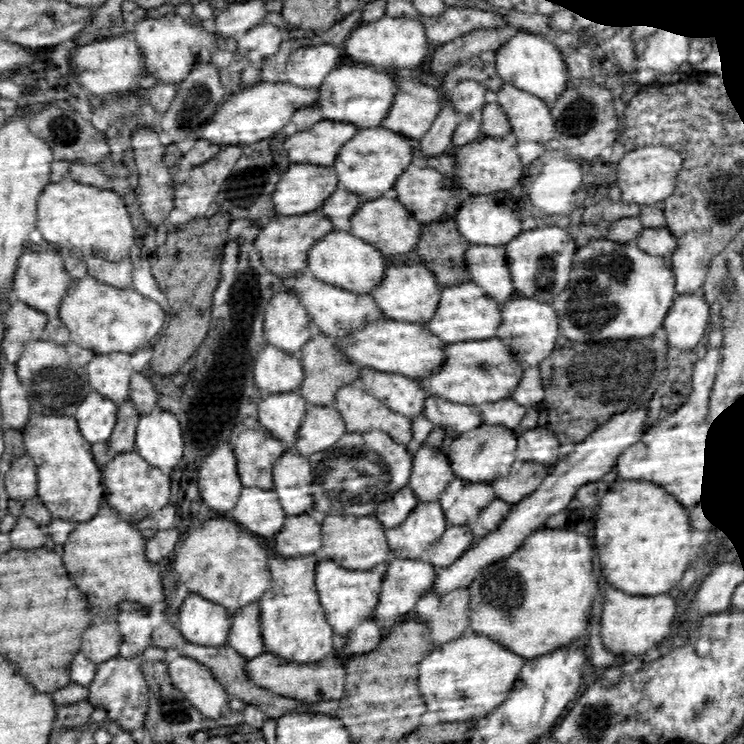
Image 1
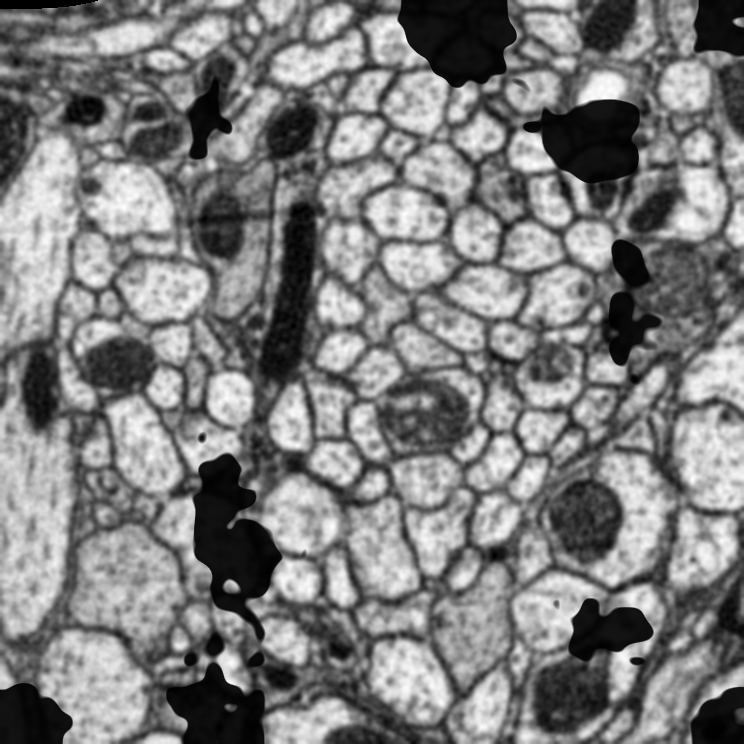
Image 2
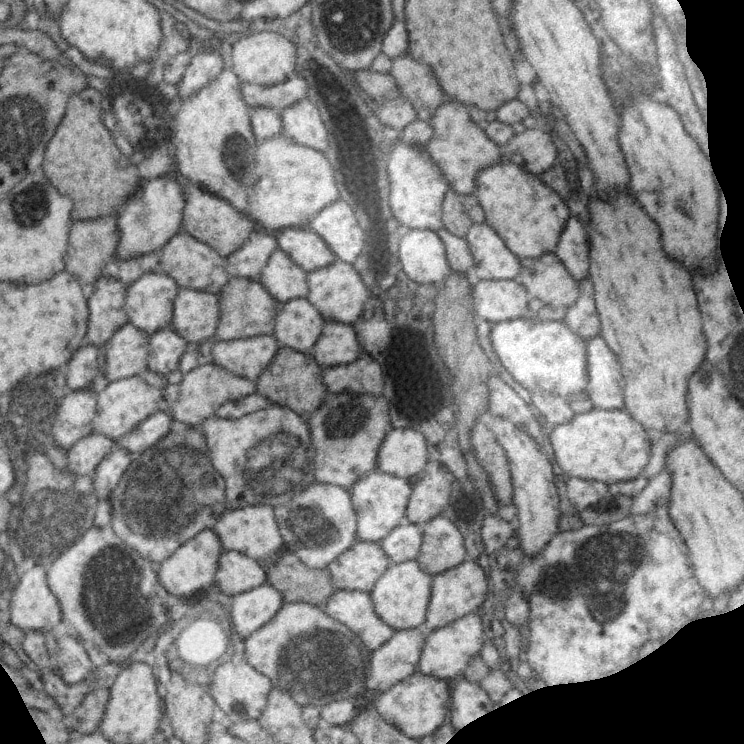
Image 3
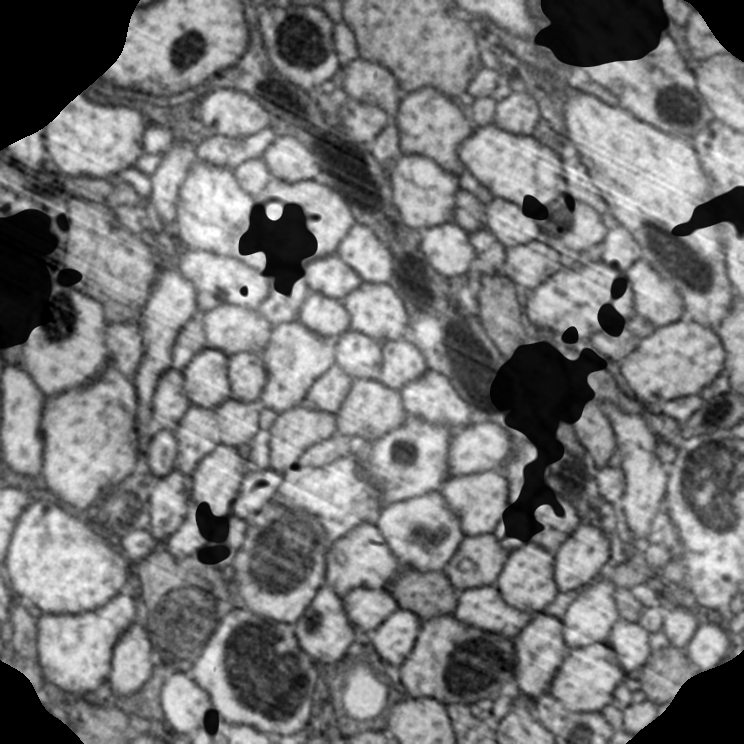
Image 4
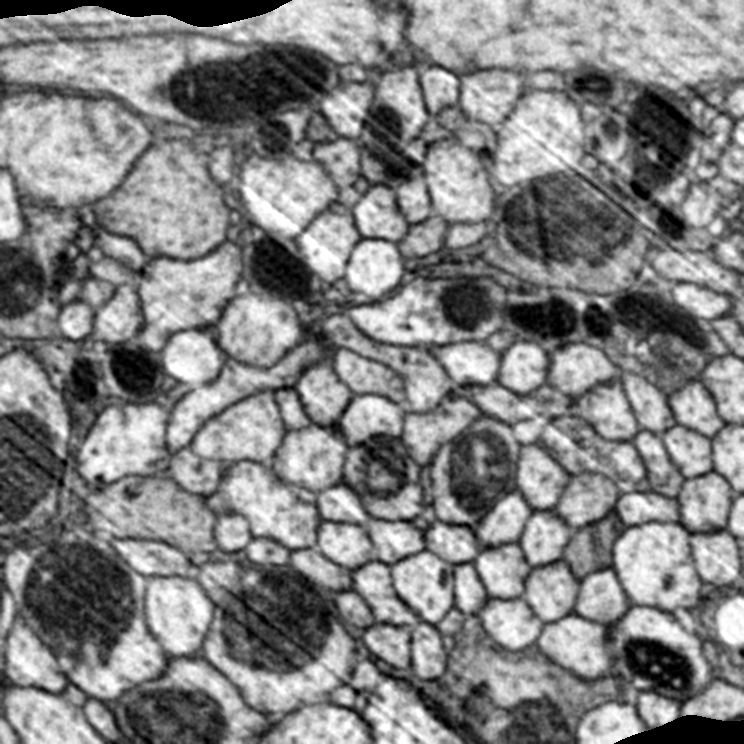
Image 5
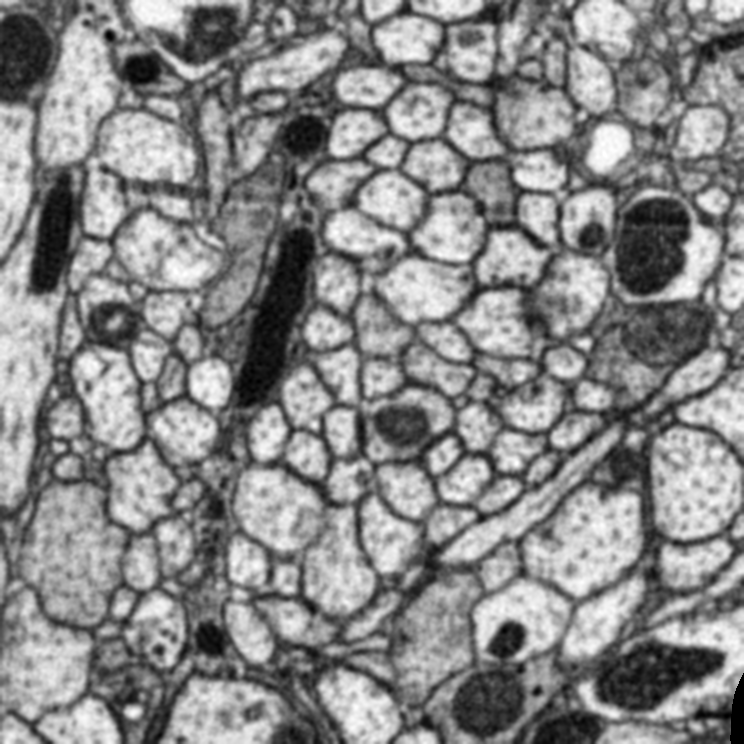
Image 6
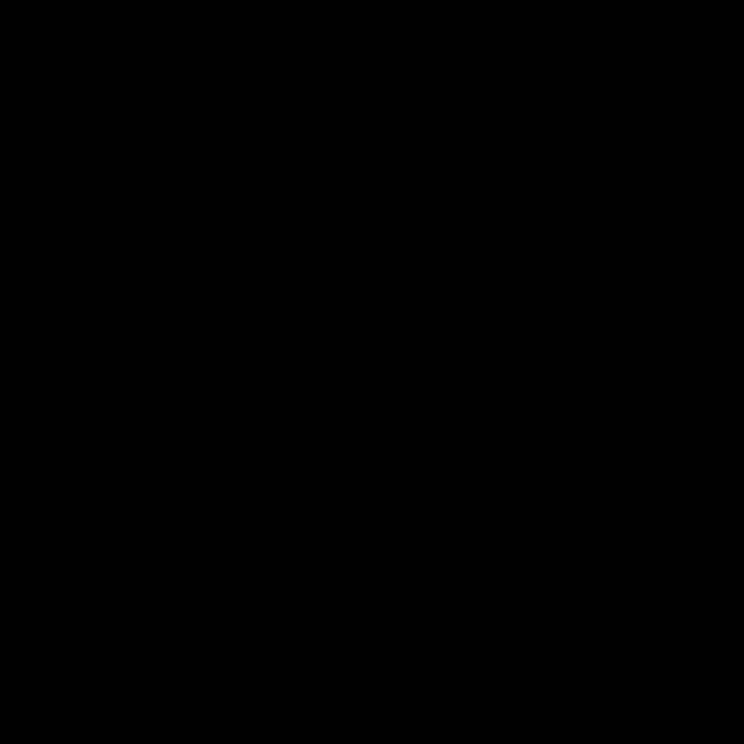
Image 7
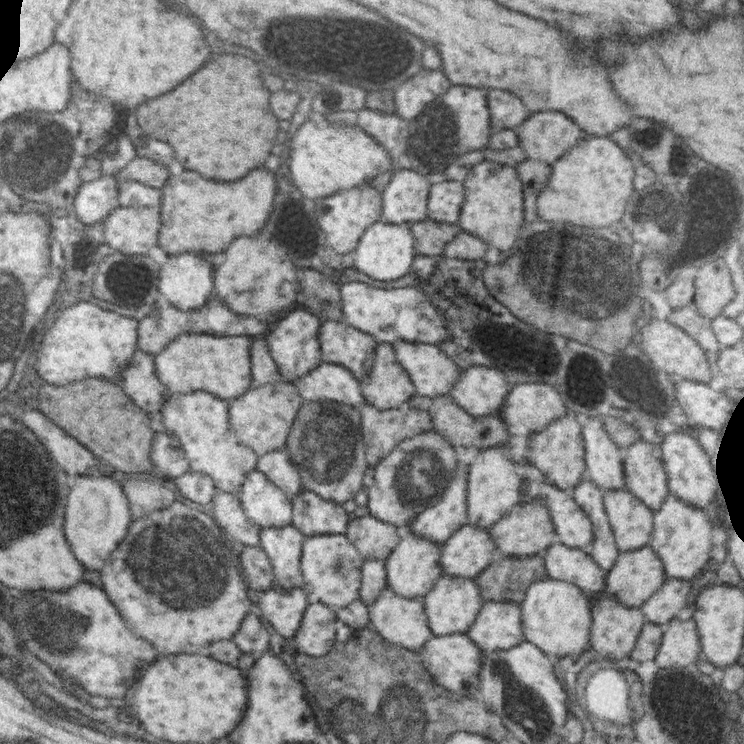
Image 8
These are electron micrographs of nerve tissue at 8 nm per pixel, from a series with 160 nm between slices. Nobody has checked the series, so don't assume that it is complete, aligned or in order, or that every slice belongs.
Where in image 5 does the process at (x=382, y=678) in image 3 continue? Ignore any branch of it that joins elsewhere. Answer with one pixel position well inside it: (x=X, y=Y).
(x=703, y=504)

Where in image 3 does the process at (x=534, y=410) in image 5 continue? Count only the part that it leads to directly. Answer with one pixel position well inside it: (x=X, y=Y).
(x=293, y=379)

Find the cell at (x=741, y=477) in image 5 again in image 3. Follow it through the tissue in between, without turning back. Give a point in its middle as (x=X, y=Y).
(x=447, y=650)

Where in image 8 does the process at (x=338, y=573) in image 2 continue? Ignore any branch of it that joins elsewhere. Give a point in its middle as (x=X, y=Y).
(x=163, y=326)

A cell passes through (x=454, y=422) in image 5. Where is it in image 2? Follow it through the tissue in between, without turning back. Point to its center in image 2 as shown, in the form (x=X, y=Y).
(x=420, y=352)

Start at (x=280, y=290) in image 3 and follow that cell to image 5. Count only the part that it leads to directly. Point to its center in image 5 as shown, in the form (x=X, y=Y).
(x=365, y=417)

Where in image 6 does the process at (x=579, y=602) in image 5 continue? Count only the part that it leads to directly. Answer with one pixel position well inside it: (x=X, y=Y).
(x=539, y=214)

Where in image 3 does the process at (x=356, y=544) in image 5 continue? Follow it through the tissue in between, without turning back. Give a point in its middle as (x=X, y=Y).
(x=147, y=305)

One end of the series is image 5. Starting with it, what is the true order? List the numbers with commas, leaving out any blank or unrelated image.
5, 8, 2, 1, 6, 4, 3

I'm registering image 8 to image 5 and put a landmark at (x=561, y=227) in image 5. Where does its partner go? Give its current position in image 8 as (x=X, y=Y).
(x=578, y=276)

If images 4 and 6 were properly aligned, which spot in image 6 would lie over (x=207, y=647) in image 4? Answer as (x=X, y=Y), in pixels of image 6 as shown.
(x=665, y=310)

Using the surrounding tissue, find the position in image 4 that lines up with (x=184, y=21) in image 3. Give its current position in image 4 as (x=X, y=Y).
(x=145, y=95)

